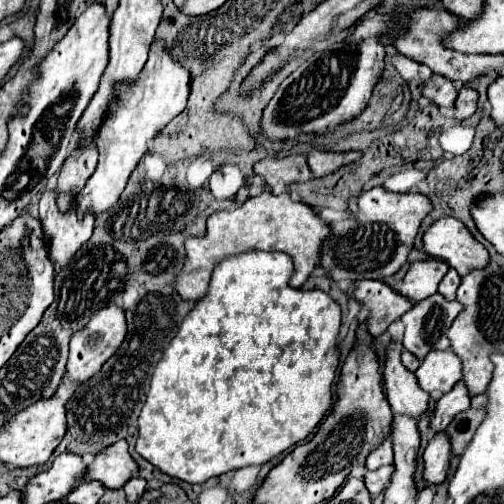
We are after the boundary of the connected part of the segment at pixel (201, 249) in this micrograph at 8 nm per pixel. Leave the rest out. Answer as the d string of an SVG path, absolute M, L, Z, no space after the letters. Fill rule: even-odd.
M263 191L257 197L249 197L241 207L233 211L229 209L209 215L205 237L203 239L189 237L185 241L185 263L181 273L177 275L177 281L173 281L173 289L185 301L199 301L207 293L209 279L215 265L219 265L229 255L253 251L253 249L287 253L295 263L295 271L289 279L289 285L293 289L299 289L303 281L311 275L311 271L317 267L321 243L327 235L329 235L327 223L319 219L309 205L301 201L293 201L289 193L271 195L269 191Z

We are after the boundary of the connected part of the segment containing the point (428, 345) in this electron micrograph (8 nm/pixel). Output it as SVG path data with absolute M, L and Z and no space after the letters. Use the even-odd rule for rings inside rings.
M439 293L415 303L401 317L405 323L403 347L417 359L423 359L433 349L449 349L447 331L461 309L463 305L459 301L447 301Z

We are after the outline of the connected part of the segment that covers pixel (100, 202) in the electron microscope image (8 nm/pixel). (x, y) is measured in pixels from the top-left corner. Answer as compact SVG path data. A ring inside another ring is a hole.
M155 39L149 47L149 59L137 81L133 81L133 85L115 85L115 101L95 137L99 147L97 169L93 177L89 177L89 185L85 185L85 189L81 189L81 195L77 195L79 217L83 217L87 209L91 209L93 213L107 211L119 201L129 175L137 167L139 159L147 153L149 143L155 139L157 131L161 131L173 117L177 117L185 109L189 97L189 81L189 71L173 61L161 39Z

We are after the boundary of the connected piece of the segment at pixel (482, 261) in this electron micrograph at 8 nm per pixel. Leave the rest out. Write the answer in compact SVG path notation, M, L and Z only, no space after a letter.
M441 217L423 233L423 251L445 261L461 277L489 263L487 249L455 217Z

